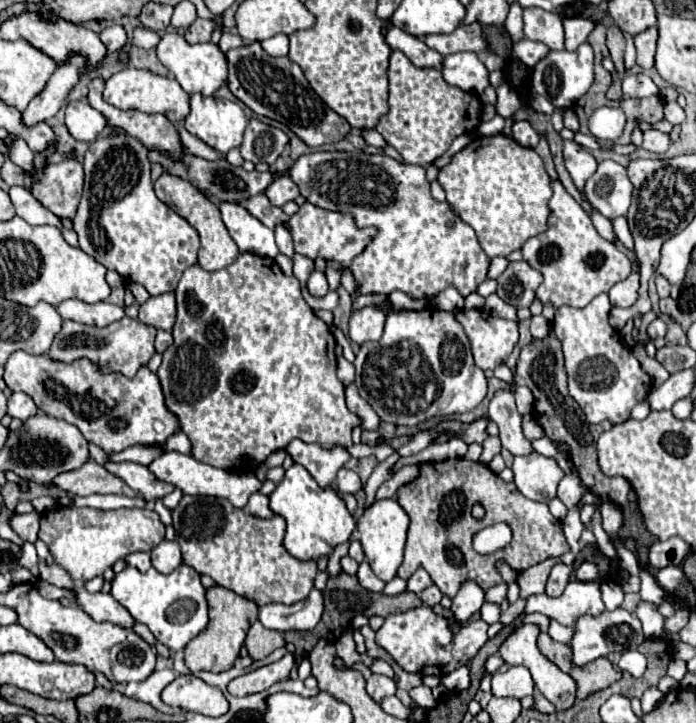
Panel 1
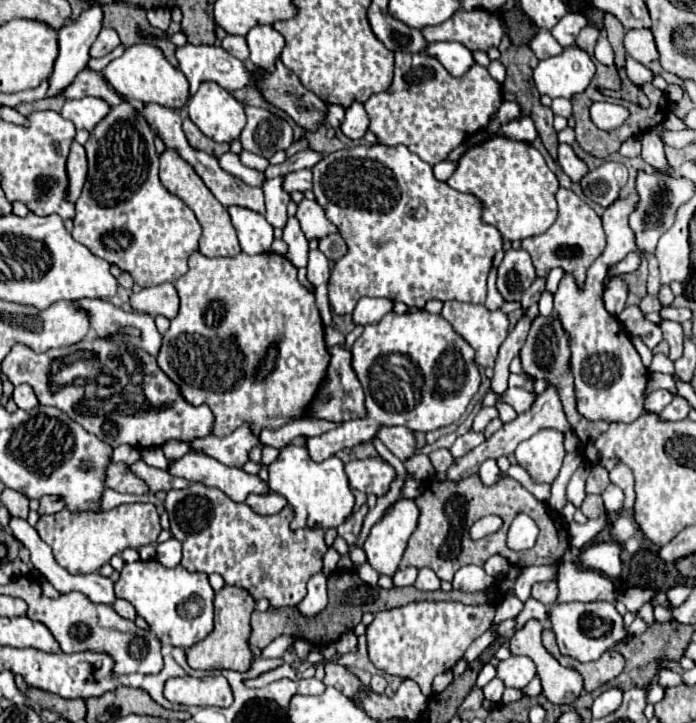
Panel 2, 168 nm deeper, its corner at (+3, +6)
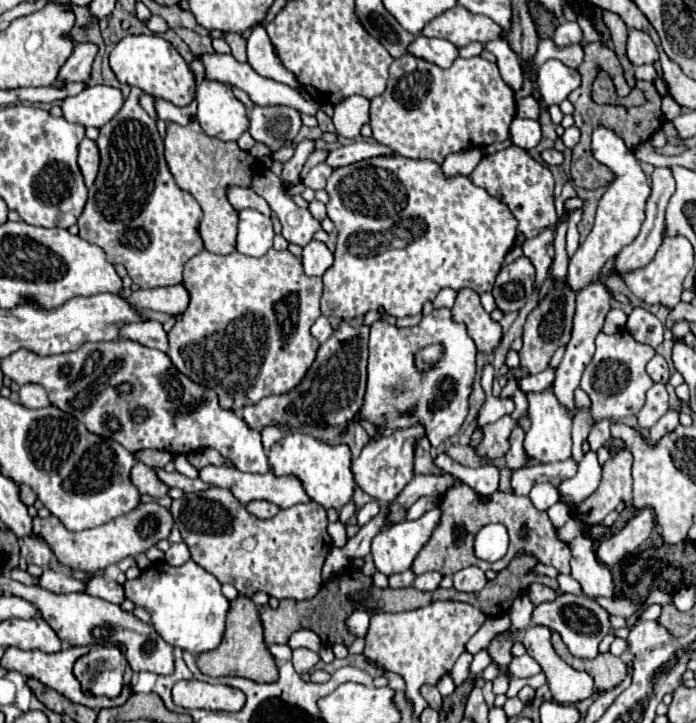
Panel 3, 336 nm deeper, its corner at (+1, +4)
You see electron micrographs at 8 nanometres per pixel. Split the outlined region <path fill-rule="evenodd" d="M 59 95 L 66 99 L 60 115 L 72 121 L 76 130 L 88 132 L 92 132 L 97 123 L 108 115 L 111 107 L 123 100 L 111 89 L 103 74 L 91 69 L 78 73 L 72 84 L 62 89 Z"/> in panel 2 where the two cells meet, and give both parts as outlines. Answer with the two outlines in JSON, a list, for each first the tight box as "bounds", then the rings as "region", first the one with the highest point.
[{"bounds":[59,69,123,107],"region":[[[84,69],[78,73],[72,84],[62,89],[59,95],[65,99],[82,99],[86,96],[100,97],[103,101],[108,102],[111,107],[119,105],[123,100],[119,94],[111,89],[103,74],[91,69]]]},{"bounds":[59,96,111,132],"region":[[[86,96],[82,99],[66,99],[59,113],[64,119],[72,121],[76,130],[92,132],[110,110],[111,105],[100,97]]]}]

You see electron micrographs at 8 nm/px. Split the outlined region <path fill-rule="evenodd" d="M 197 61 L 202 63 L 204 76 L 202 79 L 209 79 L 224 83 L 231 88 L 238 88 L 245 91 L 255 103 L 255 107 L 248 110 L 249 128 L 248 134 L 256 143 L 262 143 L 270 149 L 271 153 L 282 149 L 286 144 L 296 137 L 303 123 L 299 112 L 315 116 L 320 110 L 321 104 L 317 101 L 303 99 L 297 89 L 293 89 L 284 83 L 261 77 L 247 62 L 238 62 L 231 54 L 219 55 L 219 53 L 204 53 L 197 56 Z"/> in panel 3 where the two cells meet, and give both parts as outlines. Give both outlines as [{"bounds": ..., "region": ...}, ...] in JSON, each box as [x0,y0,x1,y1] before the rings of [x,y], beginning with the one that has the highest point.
[{"bounds":[196,53,321,116],"region":[[[204,53],[204,55],[197,56],[196,58],[197,61],[202,63],[204,69],[202,79],[224,83],[231,86],[231,88],[238,88],[241,91],[245,91],[255,103],[255,106],[285,106],[313,116],[320,110],[321,104],[318,104],[317,101],[303,99],[297,89],[284,85],[284,83],[261,77],[247,62],[238,62],[231,54]]]},{"bounds":[247,106,303,153],"region":[[[255,106],[248,110],[247,116],[249,120],[248,134],[256,143],[266,145],[271,153],[282,149],[286,144],[291,144],[303,125],[298,110],[285,106]]]}]

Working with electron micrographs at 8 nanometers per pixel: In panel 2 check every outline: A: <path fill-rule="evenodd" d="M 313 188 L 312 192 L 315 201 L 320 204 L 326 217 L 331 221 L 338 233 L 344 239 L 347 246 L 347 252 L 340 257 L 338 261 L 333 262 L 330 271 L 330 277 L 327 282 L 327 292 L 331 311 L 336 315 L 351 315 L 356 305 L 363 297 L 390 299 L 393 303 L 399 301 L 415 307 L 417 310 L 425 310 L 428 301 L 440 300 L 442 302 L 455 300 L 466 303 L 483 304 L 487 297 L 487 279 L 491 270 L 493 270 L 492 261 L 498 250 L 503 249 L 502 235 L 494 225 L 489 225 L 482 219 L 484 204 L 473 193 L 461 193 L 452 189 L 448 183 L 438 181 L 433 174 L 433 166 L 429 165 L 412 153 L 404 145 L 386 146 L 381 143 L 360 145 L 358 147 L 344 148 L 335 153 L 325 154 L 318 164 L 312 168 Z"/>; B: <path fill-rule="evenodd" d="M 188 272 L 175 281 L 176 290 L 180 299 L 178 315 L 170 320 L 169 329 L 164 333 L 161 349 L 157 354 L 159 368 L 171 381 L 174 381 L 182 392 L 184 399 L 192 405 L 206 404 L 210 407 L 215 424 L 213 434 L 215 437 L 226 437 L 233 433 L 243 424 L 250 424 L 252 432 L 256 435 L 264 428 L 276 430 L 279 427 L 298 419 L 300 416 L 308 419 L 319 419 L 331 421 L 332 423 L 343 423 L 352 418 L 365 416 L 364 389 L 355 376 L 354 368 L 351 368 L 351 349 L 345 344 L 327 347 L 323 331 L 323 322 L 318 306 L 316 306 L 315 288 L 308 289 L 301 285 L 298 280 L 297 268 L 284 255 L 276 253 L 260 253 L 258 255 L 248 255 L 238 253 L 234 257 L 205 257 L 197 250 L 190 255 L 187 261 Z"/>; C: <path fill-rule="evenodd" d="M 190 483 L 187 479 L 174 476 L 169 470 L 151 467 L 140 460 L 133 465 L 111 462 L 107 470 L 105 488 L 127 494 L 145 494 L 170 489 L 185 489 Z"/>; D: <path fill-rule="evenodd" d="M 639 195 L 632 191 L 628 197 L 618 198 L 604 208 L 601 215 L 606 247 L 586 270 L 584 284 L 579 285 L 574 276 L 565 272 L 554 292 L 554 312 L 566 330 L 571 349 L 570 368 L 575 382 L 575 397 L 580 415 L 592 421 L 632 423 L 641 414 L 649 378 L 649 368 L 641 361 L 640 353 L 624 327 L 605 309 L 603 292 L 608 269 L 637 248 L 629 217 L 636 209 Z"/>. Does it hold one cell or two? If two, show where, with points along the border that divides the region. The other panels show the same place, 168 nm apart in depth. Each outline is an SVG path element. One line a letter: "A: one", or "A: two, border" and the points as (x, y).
A: one
B: two, border (327, 347), (329, 363), (325, 374), (302, 415)
C: two, border (130, 466), (146, 483), (149, 491)
D: one

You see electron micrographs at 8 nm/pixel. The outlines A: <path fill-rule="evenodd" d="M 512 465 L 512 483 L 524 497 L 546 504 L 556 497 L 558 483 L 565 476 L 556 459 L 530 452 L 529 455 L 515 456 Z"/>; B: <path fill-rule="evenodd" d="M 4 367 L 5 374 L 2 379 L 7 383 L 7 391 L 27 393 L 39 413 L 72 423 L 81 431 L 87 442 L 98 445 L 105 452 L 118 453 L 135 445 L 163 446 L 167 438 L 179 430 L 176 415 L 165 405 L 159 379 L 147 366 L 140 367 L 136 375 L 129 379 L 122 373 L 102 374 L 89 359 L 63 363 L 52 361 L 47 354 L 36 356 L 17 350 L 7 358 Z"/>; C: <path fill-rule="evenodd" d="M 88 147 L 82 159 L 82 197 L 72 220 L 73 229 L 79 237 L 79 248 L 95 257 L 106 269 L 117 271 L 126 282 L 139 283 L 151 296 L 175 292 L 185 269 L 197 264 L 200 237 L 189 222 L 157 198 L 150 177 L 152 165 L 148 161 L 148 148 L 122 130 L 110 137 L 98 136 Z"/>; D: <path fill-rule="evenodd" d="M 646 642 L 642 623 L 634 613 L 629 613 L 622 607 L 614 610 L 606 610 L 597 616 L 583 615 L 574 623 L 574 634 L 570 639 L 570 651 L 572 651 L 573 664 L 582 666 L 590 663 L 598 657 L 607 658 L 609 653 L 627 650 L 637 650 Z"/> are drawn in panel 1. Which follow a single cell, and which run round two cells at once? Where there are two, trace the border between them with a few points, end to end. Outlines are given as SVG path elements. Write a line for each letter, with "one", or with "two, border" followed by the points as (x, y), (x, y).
A: one
B: one
C: one
D: one

